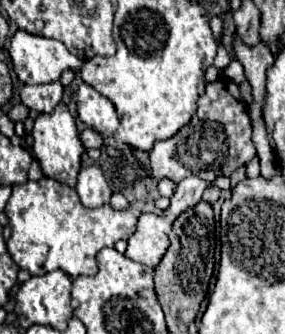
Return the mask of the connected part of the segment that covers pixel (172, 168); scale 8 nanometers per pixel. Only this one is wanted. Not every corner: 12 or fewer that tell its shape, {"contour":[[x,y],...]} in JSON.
{"contour":[[234,82],[206,84],[198,112],[154,144],[156,178],[206,182],[256,148]]}

